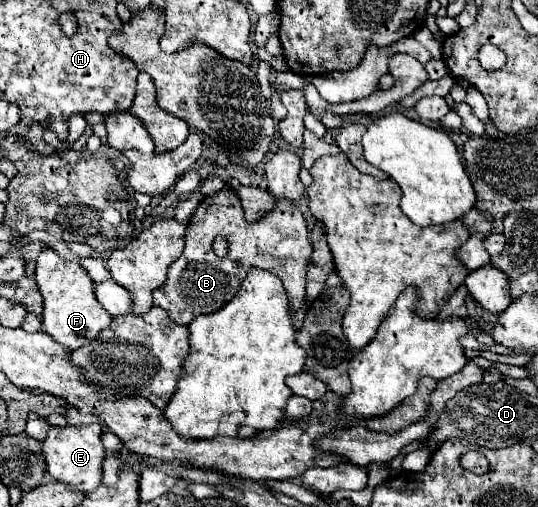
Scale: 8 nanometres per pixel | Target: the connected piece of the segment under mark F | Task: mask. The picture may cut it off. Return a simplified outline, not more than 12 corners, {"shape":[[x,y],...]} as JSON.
{"shape":[[37,257],[43,327],[63,347],[91,343],[111,315],[81,265]]}

